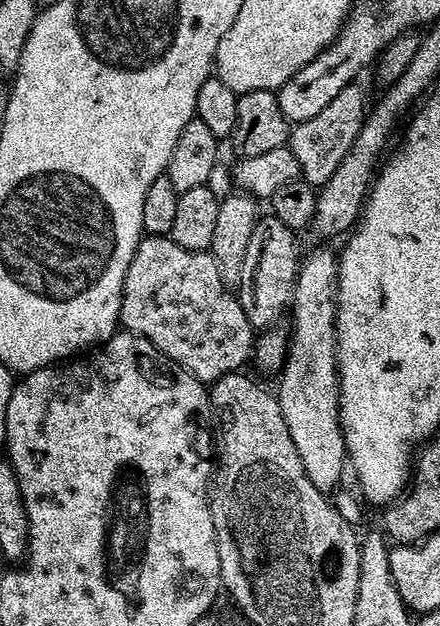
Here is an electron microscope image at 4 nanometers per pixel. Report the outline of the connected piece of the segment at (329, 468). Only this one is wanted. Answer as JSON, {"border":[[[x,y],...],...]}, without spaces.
{"border":[[[318,247],[307,259],[305,256],[301,260],[294,282],[294,293],[288,304],[290,327],[288,326],[286,363],[276,379],[280,413],[284,413],[284,425],[288,425],[288,433],[292,433],[292,445],[296,445],[296,453],[300,453],[304,473],[308,473],[308,481],[312,481],[312,485],[316,485],[316,489],[323,493],[333,492],[338,487],[336,485],[342,479],[342,466],[345,468],[348,463],[342,424],[338,422],[338,356],[334,334],[337,278],[338,255],[328,248]]]}

